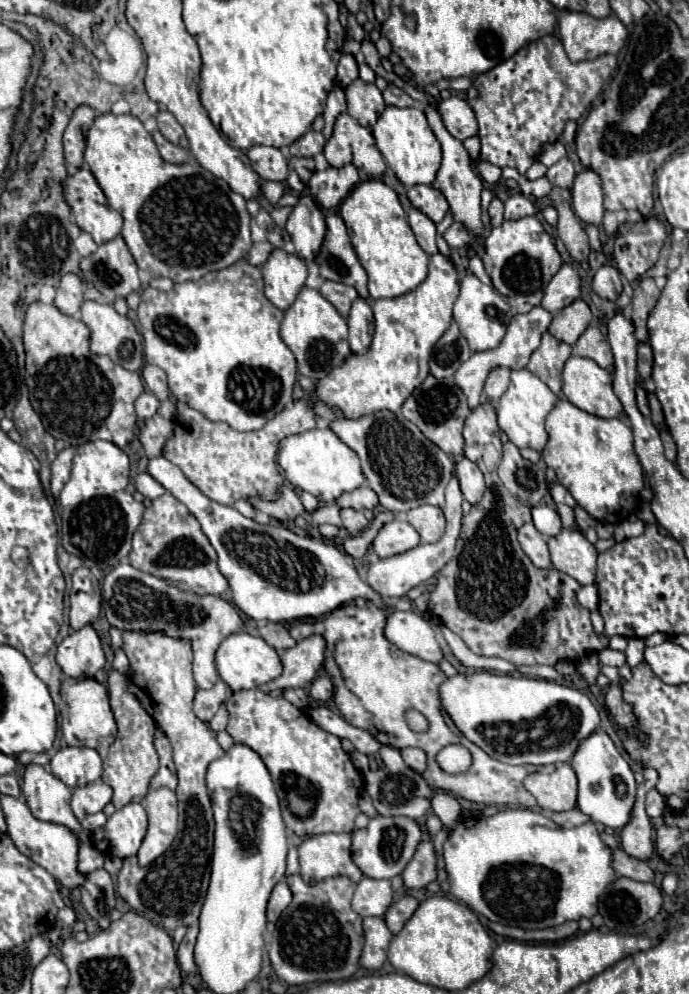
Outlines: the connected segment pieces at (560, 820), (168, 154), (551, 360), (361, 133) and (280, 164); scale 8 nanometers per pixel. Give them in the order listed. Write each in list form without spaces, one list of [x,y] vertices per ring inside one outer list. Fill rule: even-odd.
[[[578,808],[574,810],[568,810],[568,812],[560,812],[560,814],[548,814],[548,818],[552,818],[556,824],[564,826],[564,828],[574,828],[578,824],[584,824],[584,822],[590,822],[590,816],[582,814]]]
[[[158,130],[152,132],[152,138],[154,138],[156,146],[158,146],[160,156],[162,156],[166,162],[172,162],[172,164],[182,164],[182,162],[186,162],[186,156],[188,156],[188,154],[186,154],[184,148],[174,146],[172,142],[168,142]]]
[[[542,334],[540,346],[532,352],[528,370],[536,374],[554,394],[560,394],[562,388],[562,368],[564,362],[570,358],[572,348],[560,340],[556,340],[552,334]]]
[[[342,112],[334,124],[334,134],[324,146],[330,166],[354,164],[358,170],[378,178],[386,170],[386,162],[374,144],[374,136],[348,112]]]
[[[252,146],[248,152],[248,158],[252,162],[252,170],[262,180],[274,180],[284,182],[288,178],[288,166],[278,148],[272,146]]]

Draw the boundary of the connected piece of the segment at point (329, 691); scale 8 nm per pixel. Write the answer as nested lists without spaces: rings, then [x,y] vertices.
[[[318,676],[314,682],[312,682],[312,688],[310,688],[310,696],[314,700],[320,700],[320,702],[326,702],[330,700],[334,694],[334,686],[332,686],[332,680],[328,676]]]

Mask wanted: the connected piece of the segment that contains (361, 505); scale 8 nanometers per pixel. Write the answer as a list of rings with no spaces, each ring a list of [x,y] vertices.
[[[362,486],[362,488],[354,490],[354,492],[342,494],[342,496],[338,498],[338,504],[340,504],[342,508],[350,508],[350,506],[354,506],[356,510],[364,510],[364,508],[374,510],[374,508],[378,506],[378,496],[376,496],[374,490]]]

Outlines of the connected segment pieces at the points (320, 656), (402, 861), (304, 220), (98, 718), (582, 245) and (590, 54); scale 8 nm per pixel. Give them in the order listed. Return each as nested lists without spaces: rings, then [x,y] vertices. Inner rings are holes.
[[[312,634],[298,642],[294,648],[286,650],[282,654],[282,666],[284,672],[276,678],[260,687],[265,693],[275,688],[304,688],[308,686],[318,670],[322,668],[326,652],[326,640],[320,634]]]
[[[376,816],[370,820],[366,828],[352,832],[352,860],[370,878],[394,878],[412,860],[420,840],[422,828],[414,818]]]
[[[300,196],[288,216],[286,232],[290,234],[298,256],[314,260],[314,252],[318,252],[318,244],[322,244],[322,236],[326,234],[326,222],[324,212],[312,196]]]
[[[66,678],[62,682],[60,694],[64,700],[64,708],[60,714],[62,714],[62,734],[66,744],[94,748],[104,756],[106,750],[116,740],[116,722],[108,704],[108,690],[92,678],[86,678],[86,680]]]
[[[554,188],[550,192],[550,198],[554,202],[554,208],[560,214],[560,220],[558,220],[558,226],[556,228],[558,228],[558,236],[564,242],[568,254],[574,260],[578,260],[578,262],[584,262],[584,260],[588,260],[590,244],[588,244],[588,236],[584,232],[582,222],[576,218],[576,214],[572,212],[572,208],[570,208],[570,204],[566,200],[568,196],[570,196],[570,190],[558,192],[558,188]]]
[[[570,10],[558,12],[558,30],[560,30],[560,40],[564,44],[564,50],[568,58],[574,62],[594,60],[602,54],[618,54],[618,50],[624,46],[626,36],[628,36],[626,26],[616,16],[598,20],[586,12],[570,12]]]

